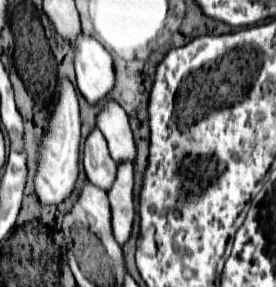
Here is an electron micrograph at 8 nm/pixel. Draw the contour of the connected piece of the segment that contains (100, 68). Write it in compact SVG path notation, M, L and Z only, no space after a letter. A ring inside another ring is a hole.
M86 33L76 37L72 49L80 93L88 103L94 105L104 101L114 87L114 67L110 53Z

